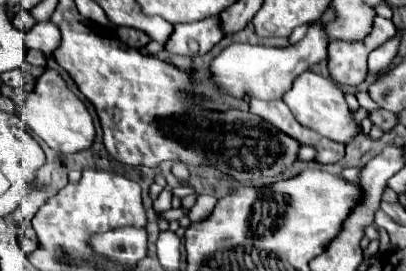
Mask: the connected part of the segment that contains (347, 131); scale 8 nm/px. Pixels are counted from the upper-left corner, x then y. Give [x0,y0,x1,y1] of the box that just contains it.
[283,71,361,145]

